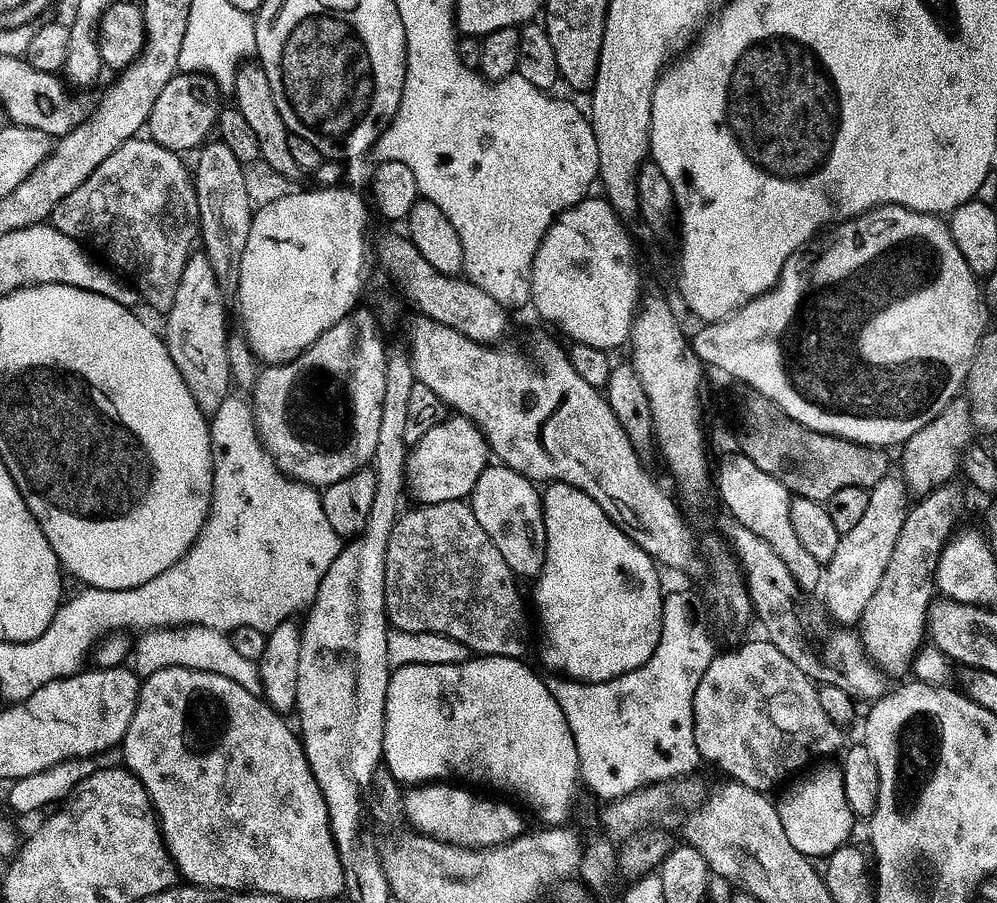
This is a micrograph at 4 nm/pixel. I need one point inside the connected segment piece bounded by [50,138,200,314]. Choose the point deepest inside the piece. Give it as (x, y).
(139, 206)

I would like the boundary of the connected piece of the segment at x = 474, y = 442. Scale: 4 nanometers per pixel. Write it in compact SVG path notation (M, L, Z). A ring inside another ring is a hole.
M459 414L449 415L434 430L426 434L409 451L404 467L406 488L413 501L420 504L437 504L471 497L482 470L490 463L490 449L473 420Z

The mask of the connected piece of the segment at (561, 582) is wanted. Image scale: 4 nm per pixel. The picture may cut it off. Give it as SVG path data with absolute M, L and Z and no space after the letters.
M549 483L542 492L544 506L544 525L546 526L546 554L544 555L544 568L540 571L536 584L536 612L540 615L540 624L544 627L544 641L540 644L540 660L546 667L552 668L553 673L559 674L569 680L583 680L586 684L597 684L603 680L613 680L615 676L626 674L635 668L641 668L654 654L658 646L658 638L662 630L662 614L664 613L665 593L660 592L660 576L658 565L651 556L647 556L639 546L634 543L594 502L594 498L586 498L582 490L569 484Z

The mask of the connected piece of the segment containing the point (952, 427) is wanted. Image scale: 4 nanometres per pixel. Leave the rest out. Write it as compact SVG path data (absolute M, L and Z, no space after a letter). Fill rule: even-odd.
M957 398L950 401L946 410L938 414L938 418L926 422L926 426L918 430L918 434L905 440L902 445L904 453L900 456L899 471L902 473L904 483L908 485L909 493L921 498L949 483L957 475L961 453L973 443L972 435L974 435L972 411L968 408L967 399Z

